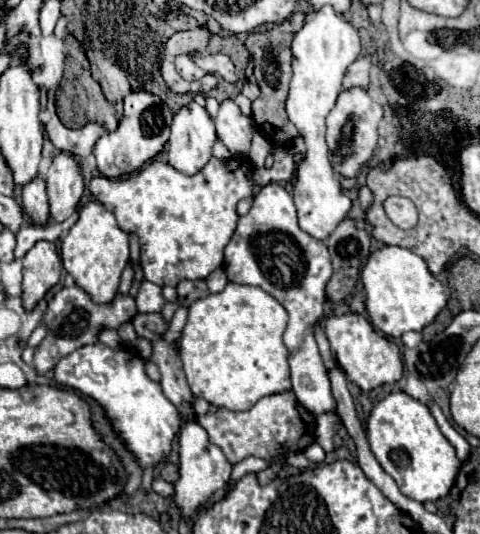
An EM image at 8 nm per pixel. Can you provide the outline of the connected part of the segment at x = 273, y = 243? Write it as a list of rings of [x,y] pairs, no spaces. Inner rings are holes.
[[[271,182],[259,188],[251,210],[245,216],[239,216],[235,234],[225,246],[223,254],[223,266],[229,282],[259,286],[289,312],[289,324],[283,342],[289,348],[291,382],[297,400],[313,416],[319,412],[335,410],[335,398],[329,388],[327,368],[323,368],[323,360],[313,336],[313,328],[323,316],[325,284],[333,272],[331,258],[327,246],[321,240],[315,240],[299,228],[293,198],[281,184]],[[279,254],[287,254],[293,264],[285,264]]]

